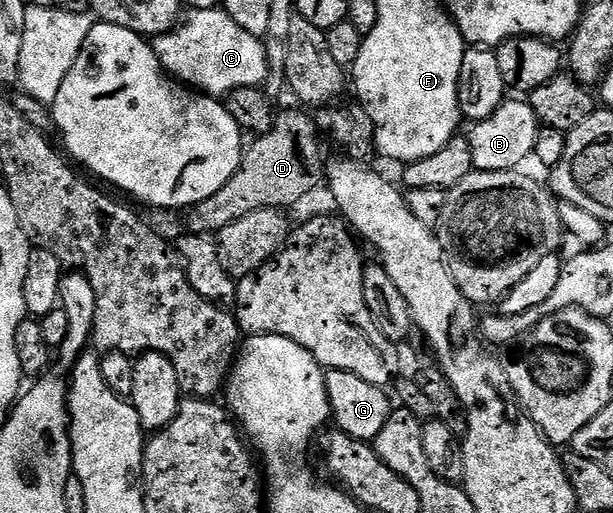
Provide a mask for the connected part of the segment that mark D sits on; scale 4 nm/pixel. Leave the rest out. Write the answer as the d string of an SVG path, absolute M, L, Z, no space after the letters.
M280 111L270 133L255 136L245 146L238 169L214 197L202 201L187 214L187 230L194 235L215 236L226 225L269 209L289 209L300 203L326 179L326 154L320 148L320 131L309 112Z

